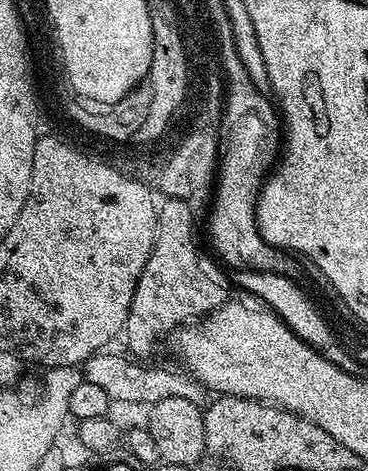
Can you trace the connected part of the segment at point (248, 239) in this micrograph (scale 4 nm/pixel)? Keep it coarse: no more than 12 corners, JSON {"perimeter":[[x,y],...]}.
{"perimeter":[[252,78],[224,86],[210,216],[234,270],[297,277],[258,229],[283,125]]}

